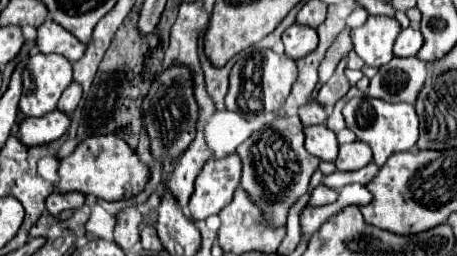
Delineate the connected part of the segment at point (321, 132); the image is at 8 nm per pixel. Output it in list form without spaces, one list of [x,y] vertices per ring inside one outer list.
[[[325,125],[305,127],[305,149],[323,161],[335,161],[337,157],[337,135]]]

